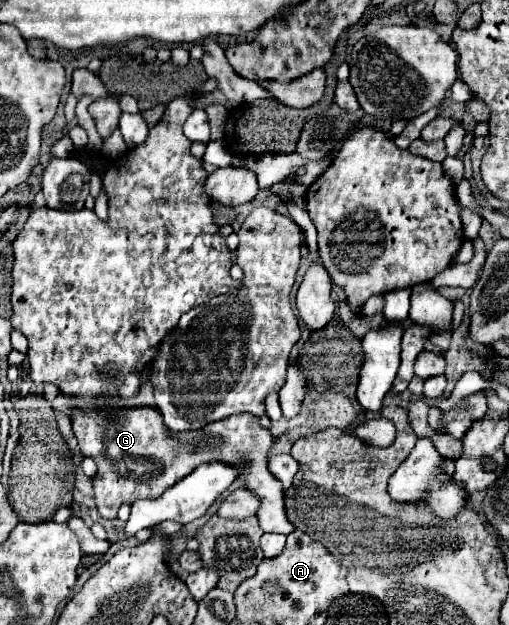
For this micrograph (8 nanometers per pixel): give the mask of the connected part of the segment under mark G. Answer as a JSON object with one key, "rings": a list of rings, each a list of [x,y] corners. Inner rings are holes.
{"rings":[[[134,408],[134,410],[112,412],[108,416],[98,414],[98,412],[94,412],[90,416],[86,416],[82,412],[74,412],[72,428],[74,428],[74,434],[78,438],[82,454],[94,458],[94,462],[98,464],[98,474],[92,482],[94,482],[96,506],[98,506],[98,512],[102,518],[108,518],[108,520],[116,518],[118,508],[122,504],[132,506],[140,498],[162,496],[170,486],[174,486],[178,480],[182,480],[182,476],[190,474],[190,470],[194,470],[198,464],[202,464],[206,460],[238,460],[238,456],[250,456],[250,464],[246,468],[242,468],[240,478],[246,478],[246,488],[250,488],[252,492],[258,492],[258,496],[262,496],[262,508],[258,510],[260,528],[264,532],[280,532],[280,534],[290,534],[294,530],[294,526],[286,518],[282,484],[278,484],[278,480],[274,480],[274,476],[270,476],[268,464],[266,464],[266,454],[272,446],[272,434],[270,434],[270,430],[260,426],[256,416],[238,414],[238,416],[230,416],[226,420],[218,420],[214,424],[208,424],[206,428],[202,428],[202,432],[178,432],[178,434],[174,434],[166,428],[162,414],[158,410]]]}

